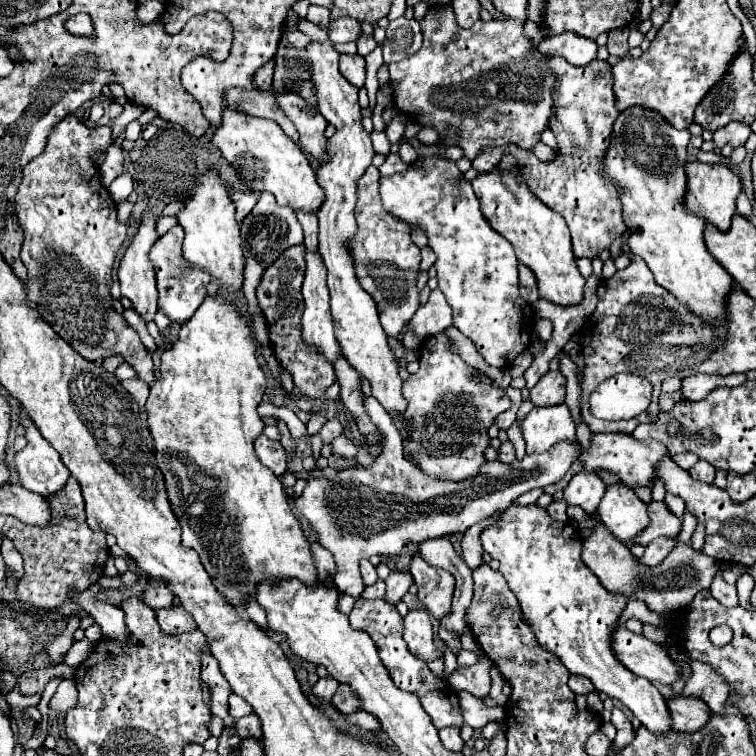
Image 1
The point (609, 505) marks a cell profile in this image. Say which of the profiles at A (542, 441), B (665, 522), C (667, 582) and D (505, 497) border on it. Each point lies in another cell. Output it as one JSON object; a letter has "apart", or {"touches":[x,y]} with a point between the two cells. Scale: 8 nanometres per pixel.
{"A":"apart","B":{"touches":[647,526]},"C":{"touches":[614,535]},"D":"apart"}

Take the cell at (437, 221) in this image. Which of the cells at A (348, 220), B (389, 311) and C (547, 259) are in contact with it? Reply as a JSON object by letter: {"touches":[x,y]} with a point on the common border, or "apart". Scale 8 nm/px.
{"A":"apart","B":{"touches":[387,210]},"C":{"touches":[490,223]}}

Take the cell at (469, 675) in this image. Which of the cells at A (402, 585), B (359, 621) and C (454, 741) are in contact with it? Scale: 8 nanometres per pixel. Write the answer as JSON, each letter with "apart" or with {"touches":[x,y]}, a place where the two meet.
{"A":"apart","B":{"touches":[450,685]},"C":"apart"}

